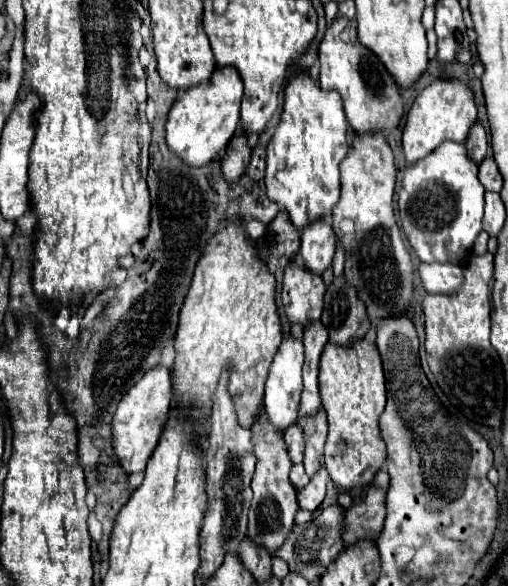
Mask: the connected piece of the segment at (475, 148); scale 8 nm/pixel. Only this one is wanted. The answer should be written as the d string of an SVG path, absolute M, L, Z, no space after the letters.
M479 121L473 125L473 129L469 129L465 147L467 147L469 157L475 163L481 163L485 159L485 153L489 149L489 141L487 141L487 133L485 133L485 129L483 129L483 125Z

